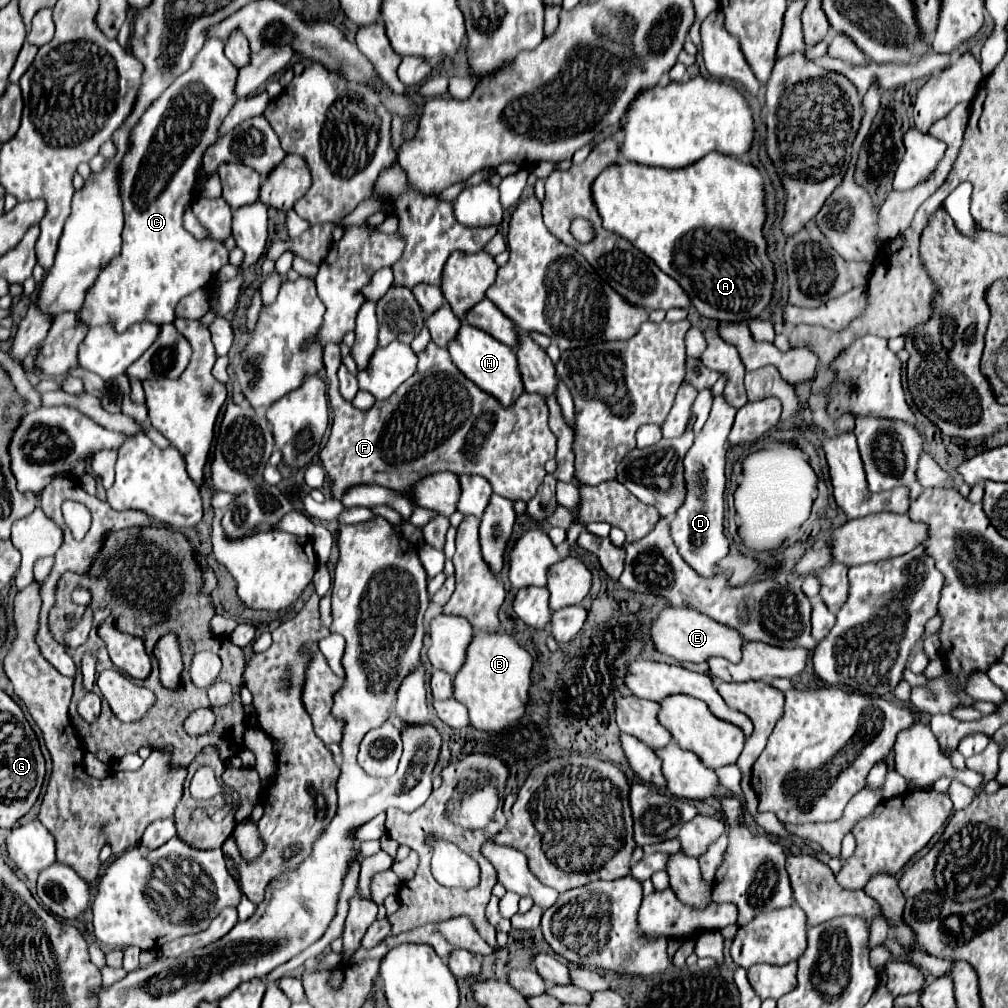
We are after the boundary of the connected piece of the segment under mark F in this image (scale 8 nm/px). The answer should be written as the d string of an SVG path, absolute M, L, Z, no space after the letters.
M429 342L427 348L417 354L417 358L419 358L417 372L405 384L401 384L401 388L397 388L397 392L393 392L389 400L375 402L369 410L359 410L339 394L339 380L337 380L337 370L341 366L339 344L327 344L323 348L323 362L329 380L327 392L333 408L333 426L331 436L319 456L327 472L327 480L333 488L333 496L341 500L349 488L361 484L381 484L409 496L415 490L417 480L423 478L423 472L425 476L435 472L455 472L455 474L483 476L485 480L491 482L495 494L501 494L503 498L509 500L529 502L547 474L545 462L555 458L555 436L547 424L549 410L543 398L525 392L513 406L503 408L493 396L481 392L469 378L461 374L461 370L451 362L447 348L439 348L437 344Z

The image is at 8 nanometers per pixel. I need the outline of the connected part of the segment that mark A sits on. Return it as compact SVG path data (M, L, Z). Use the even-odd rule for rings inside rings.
M711 152L699 162L689 164L689 168L679 170L613 164L595 180L593 200L603 218L603 226L625 236L663 272L673 276L701 316L723 322L747 322L749 318L761 316L771 304L775 264L767 256L767 240L763 236L763 224L767 220L765 180L751 164L719 152Z

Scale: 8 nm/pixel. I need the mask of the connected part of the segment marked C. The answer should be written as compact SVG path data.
M211 38L205 42L203 50L197 54L193 66L181 74L141 116L133 132L129 134L129 152L119 164L119 196L123 202L125 228L123 246L119 256L115 256L99 274L97 282L85 296L77 318L87 328L111 324L115 332L125 332L131 324L149 320L155 324L169 324L175 320L175 306L183 296L207 286L211 276L215 278L219 268L229 262L227 248L217 240L195 240L183 228L183 214L187 206L197 198L195 180L199 176L199 166L205 148L219 138L219 126L237 102L233 92L237 84L237 68L223 54L223 42Z

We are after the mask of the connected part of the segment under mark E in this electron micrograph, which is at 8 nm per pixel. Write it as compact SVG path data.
M665 608L651 626L651 638L655 642L655 648L663 654L669 654L677 658L679 662L707 662L711 656L727 658L729 662L741 660L741 646L745 644L745 638L725 624L717 624L709 616L691 610L691 608Z

